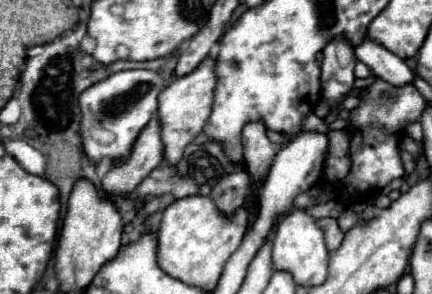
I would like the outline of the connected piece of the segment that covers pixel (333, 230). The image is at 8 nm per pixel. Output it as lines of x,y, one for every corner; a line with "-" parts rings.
321,218
319,220
319,228
325,232
327,242
335,242
335,244
329,244
329,248
327,248
329,252
335,252
341,246
343,236
345,236
345,232
337,224
337,218

